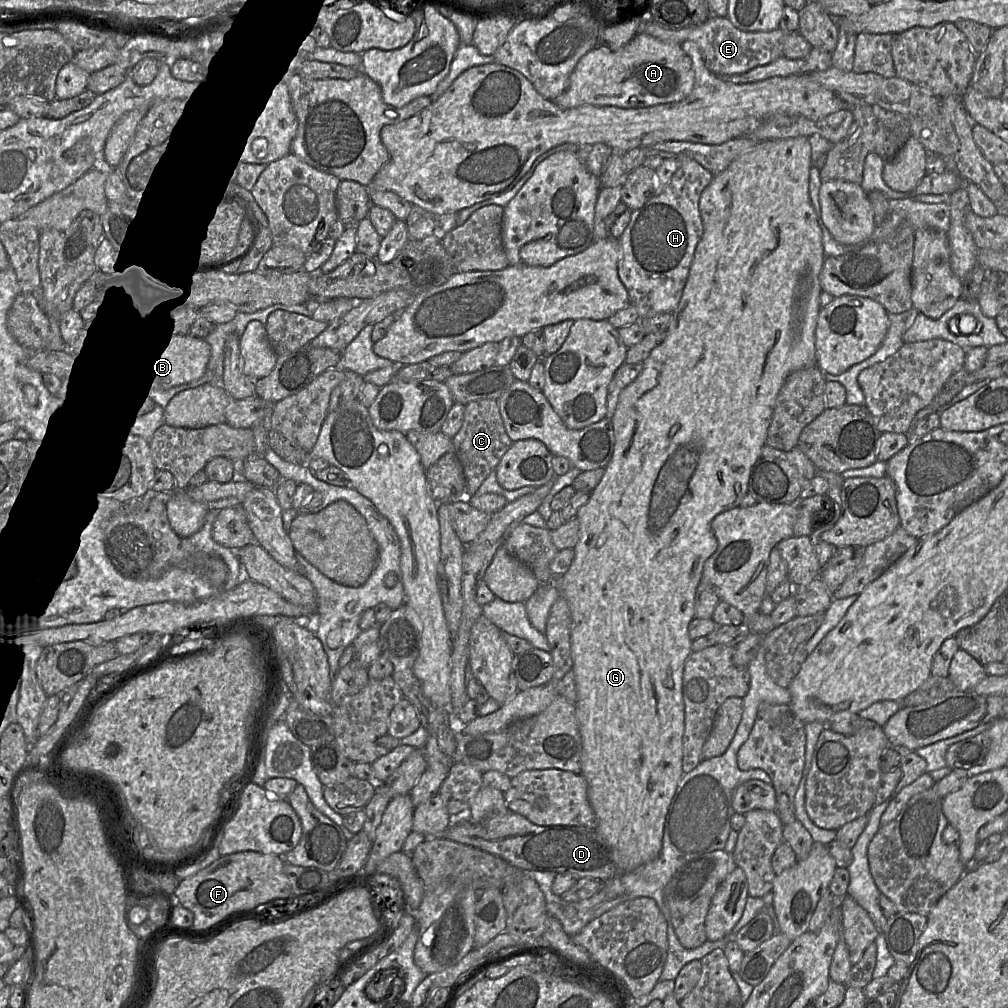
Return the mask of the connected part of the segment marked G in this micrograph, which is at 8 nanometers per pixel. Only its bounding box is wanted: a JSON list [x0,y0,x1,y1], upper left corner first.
[560,136,825,873]

